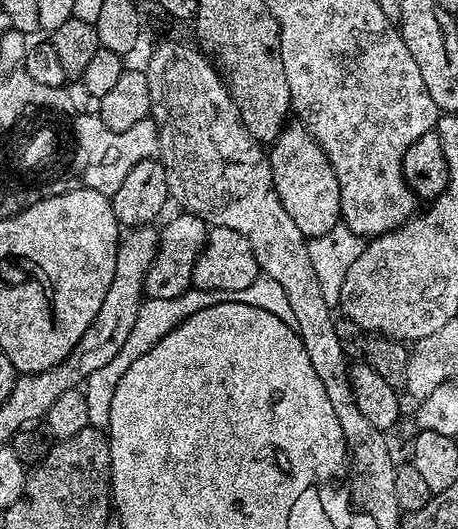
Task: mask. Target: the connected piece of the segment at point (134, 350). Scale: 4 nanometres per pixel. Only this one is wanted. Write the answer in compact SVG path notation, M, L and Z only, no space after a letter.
M192 287L180 297L171 298L146 298L141 309L138 311L136 324L133 325L132 332L129 333L128 340L125 341L121 350L113 360L109 361L104 368L97 369L91 373L83 384L83 392L88 406L89 425L105 429L109 423L110 406L113 405L113 394L117 387L117 382L121 381L129 366L133 365L139 357L143 357L155 344L159 344L161 339L168 335L174 328L185 321L193 313L200 312L209 305L228 303L229 300L239 303L239 295L243 295L243 289L225 290L201 290Z

